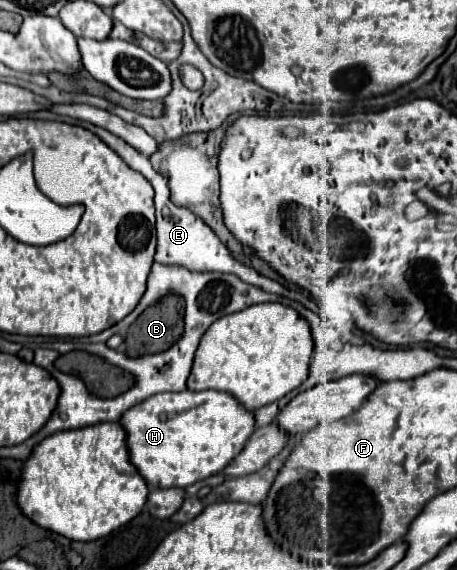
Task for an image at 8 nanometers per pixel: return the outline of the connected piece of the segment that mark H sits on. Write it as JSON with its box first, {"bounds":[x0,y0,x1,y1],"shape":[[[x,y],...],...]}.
{"bounds":[120,390,256,490],"shape":[[[182,390],[182,392],[162,392],[146,402],[140,402],[138,406],[130,408],[120,424],[124,426],[128,434],[128,446],[130,446],[130,460],[142,474],[142,478],[148,482],[150,490],[154,488],[188,488],[196,484],[198,480],[204,480],[212,474],[222,472],[238,452],[246,446],[246,438],[252,436],[256,430],[256,418],[254,414],[238,404],[238,400],[220,390],[202,390],[202,392],[192,392],[192,390]]]}

